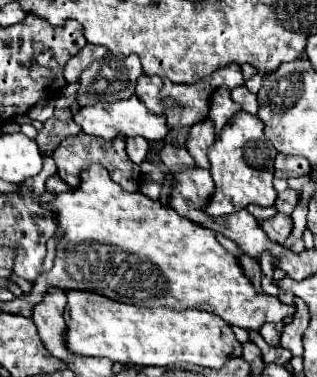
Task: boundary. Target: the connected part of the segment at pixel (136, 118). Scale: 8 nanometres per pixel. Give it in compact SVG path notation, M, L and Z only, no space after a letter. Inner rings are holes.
M130 96L128 100L110 102L110 104L96 104L96 106L80 108L80 112L74 116L74 120L86 134L100 136L106 140L114 140L118 134L124 134L124 136L144 136L146 140L160 142L170 132L166 120L162 120L162 116L154 116L136 96Z

